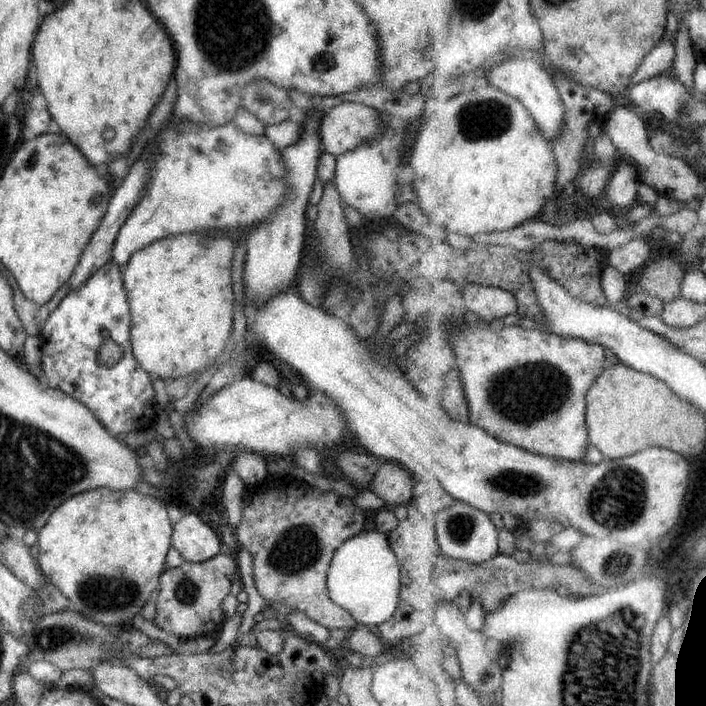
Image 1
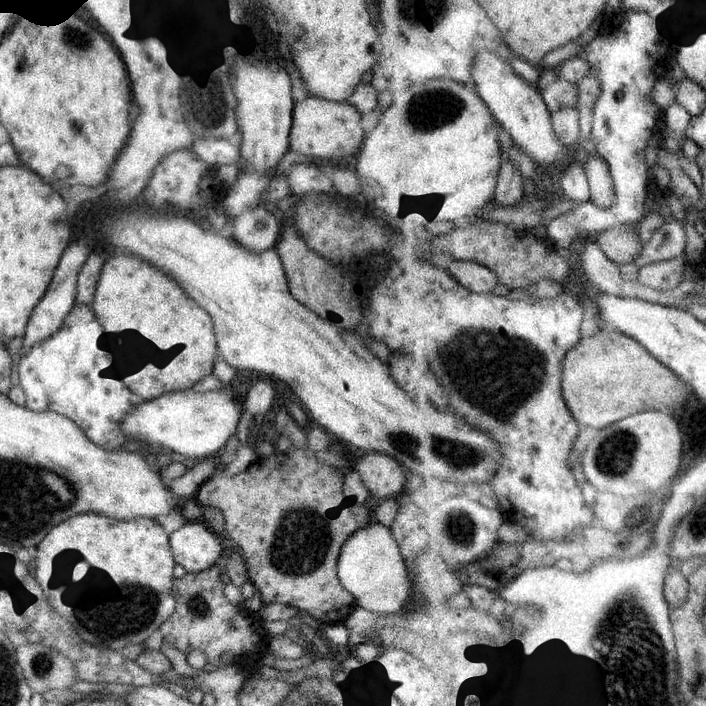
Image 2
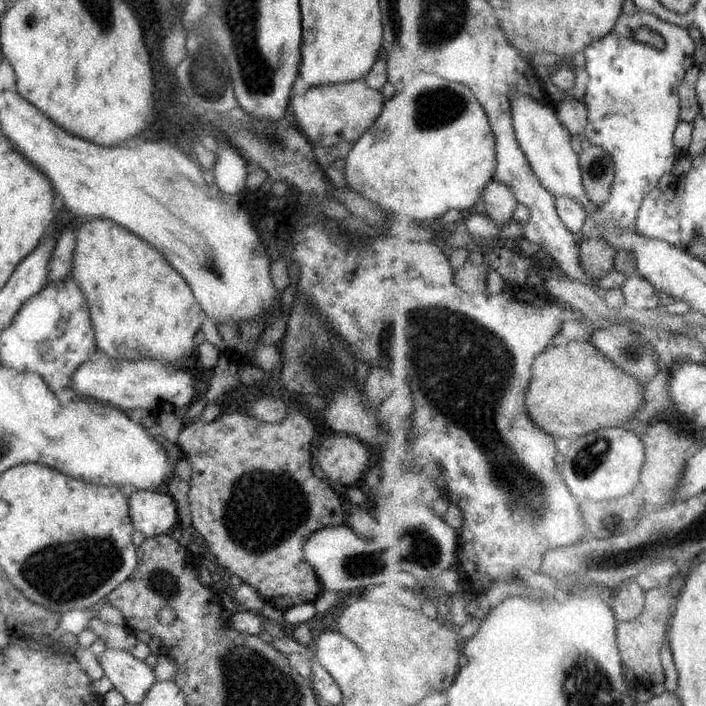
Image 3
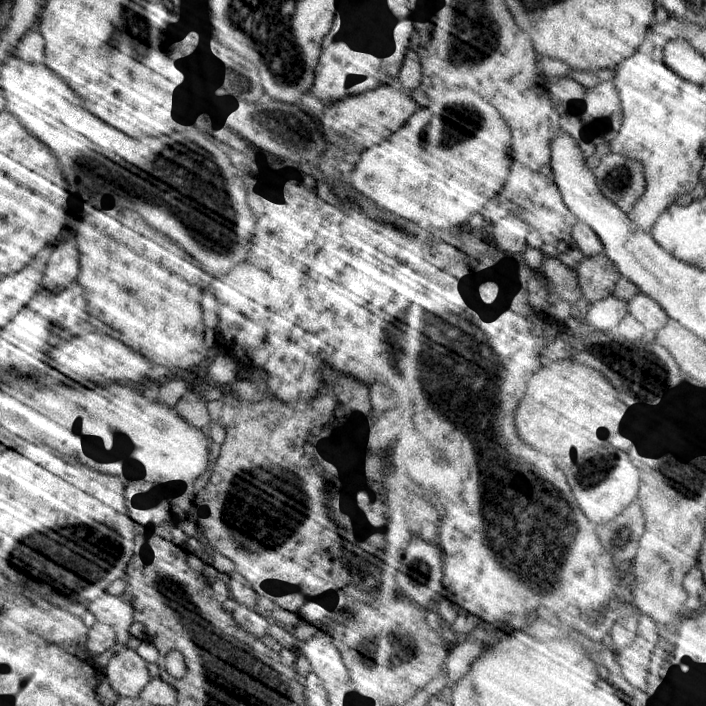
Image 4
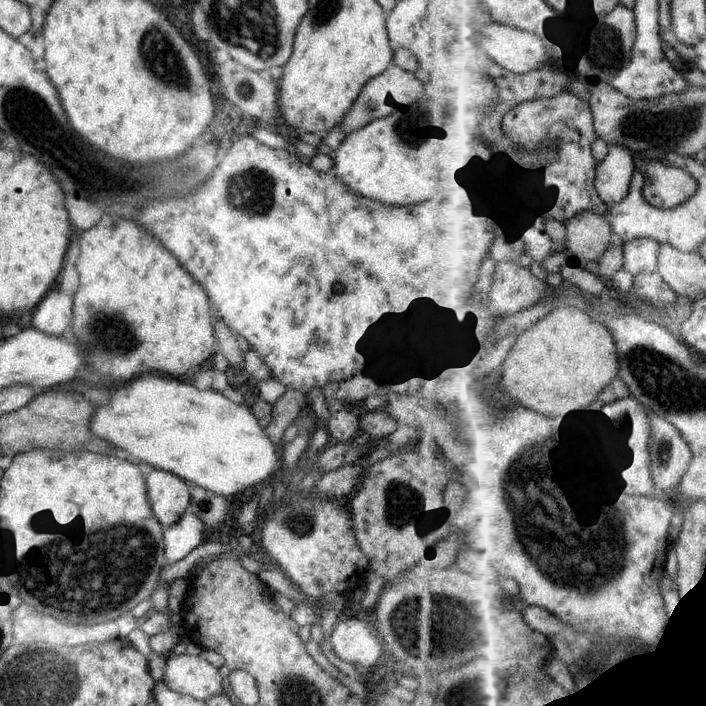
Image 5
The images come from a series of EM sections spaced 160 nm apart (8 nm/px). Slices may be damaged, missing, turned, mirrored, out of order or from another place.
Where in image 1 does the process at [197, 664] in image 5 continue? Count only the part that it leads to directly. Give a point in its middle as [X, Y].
[124, 685]

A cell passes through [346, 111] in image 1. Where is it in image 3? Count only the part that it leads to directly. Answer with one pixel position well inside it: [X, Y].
[328, 115]

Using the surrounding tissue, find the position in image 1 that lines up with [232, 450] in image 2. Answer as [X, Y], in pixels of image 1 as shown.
[239, 449]

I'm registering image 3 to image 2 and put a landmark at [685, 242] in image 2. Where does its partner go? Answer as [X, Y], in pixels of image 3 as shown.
[678, 257]

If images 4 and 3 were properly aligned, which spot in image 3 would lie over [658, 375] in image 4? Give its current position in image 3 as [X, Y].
[647, 356]

